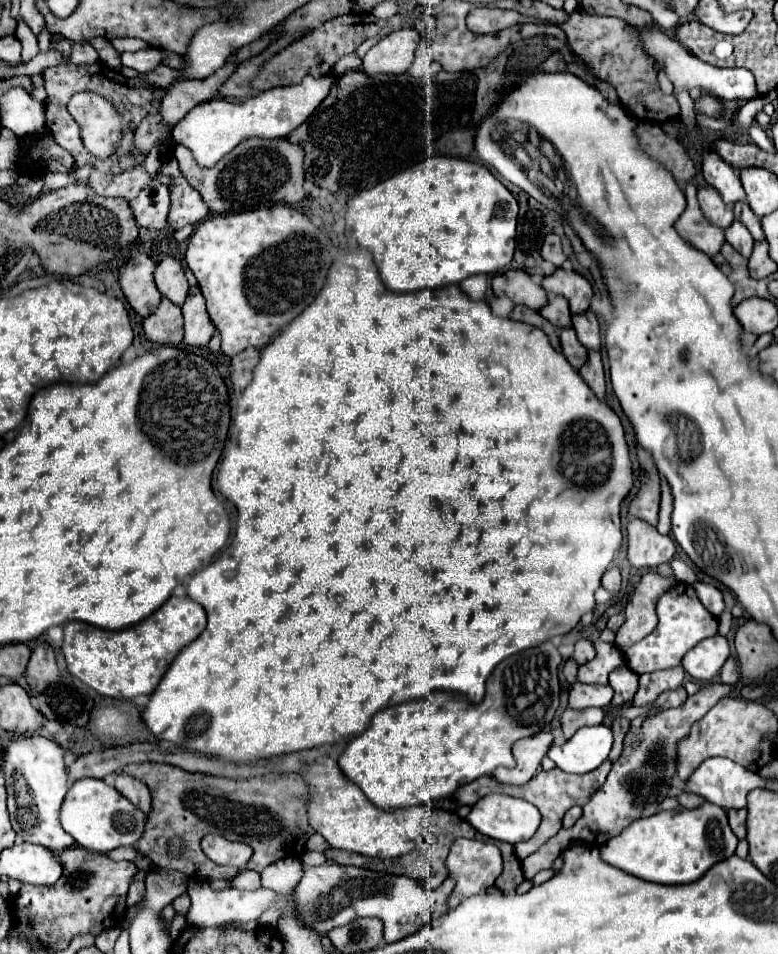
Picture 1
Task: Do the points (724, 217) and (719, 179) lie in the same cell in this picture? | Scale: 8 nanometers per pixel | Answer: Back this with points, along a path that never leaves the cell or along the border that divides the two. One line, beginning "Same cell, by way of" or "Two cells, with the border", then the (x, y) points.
Two cells, with the border (707, 185), (717, 190), (717, 192), (719, 192), (719, 194), (722, 196), (723, 202), (727, 204), (727, 206), (732, 207)

